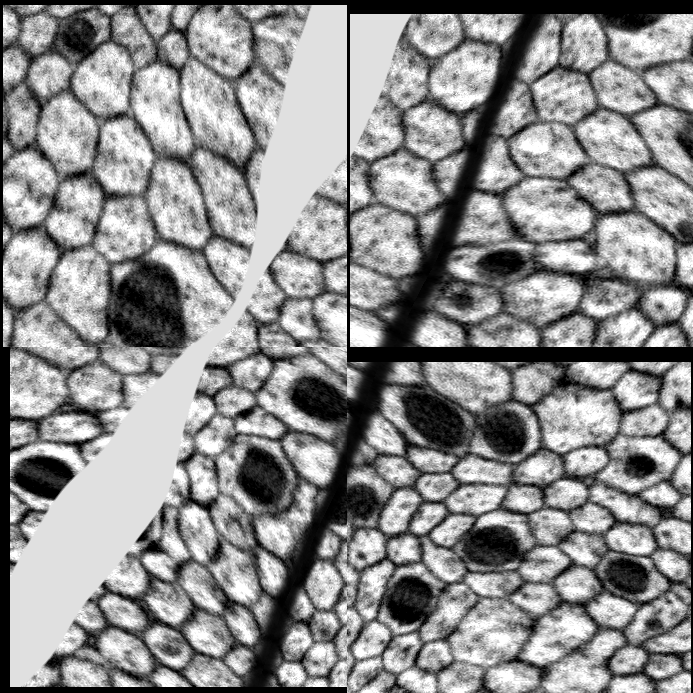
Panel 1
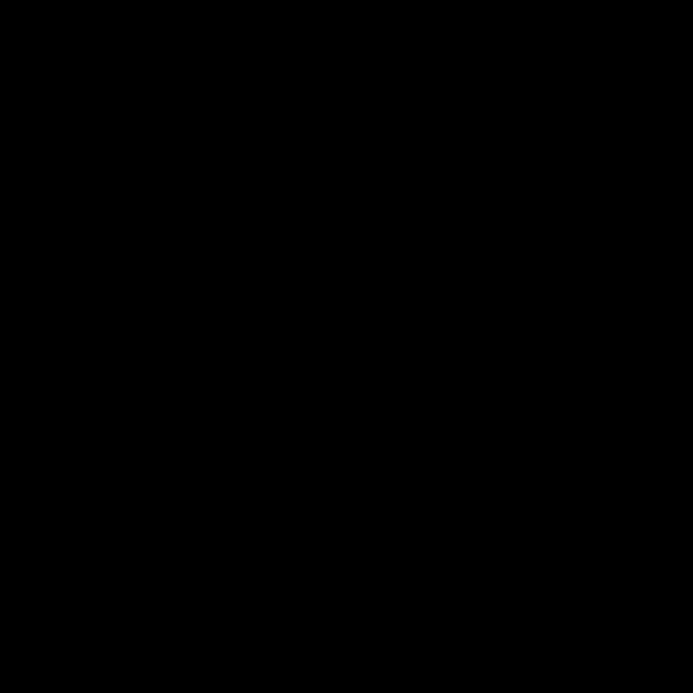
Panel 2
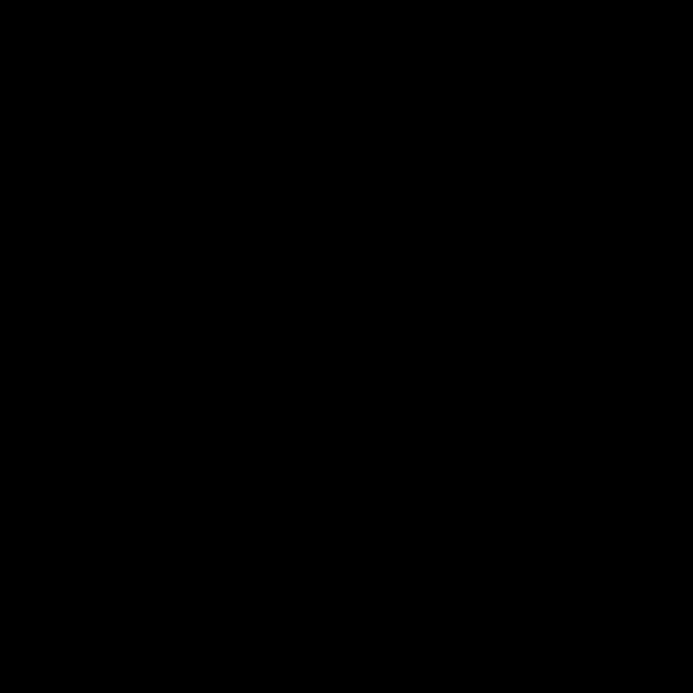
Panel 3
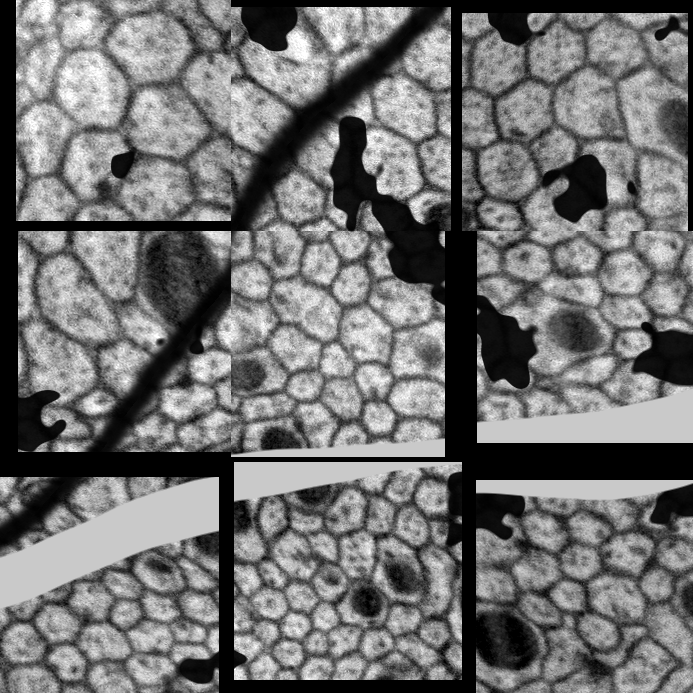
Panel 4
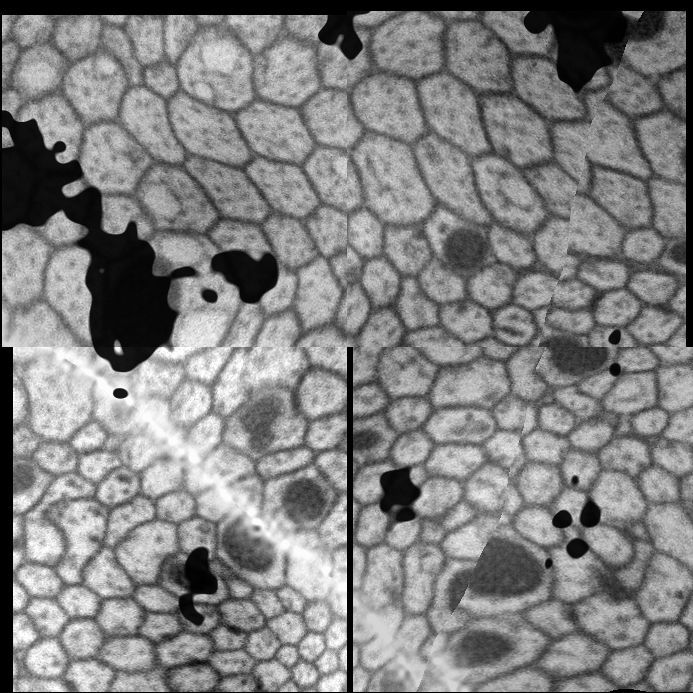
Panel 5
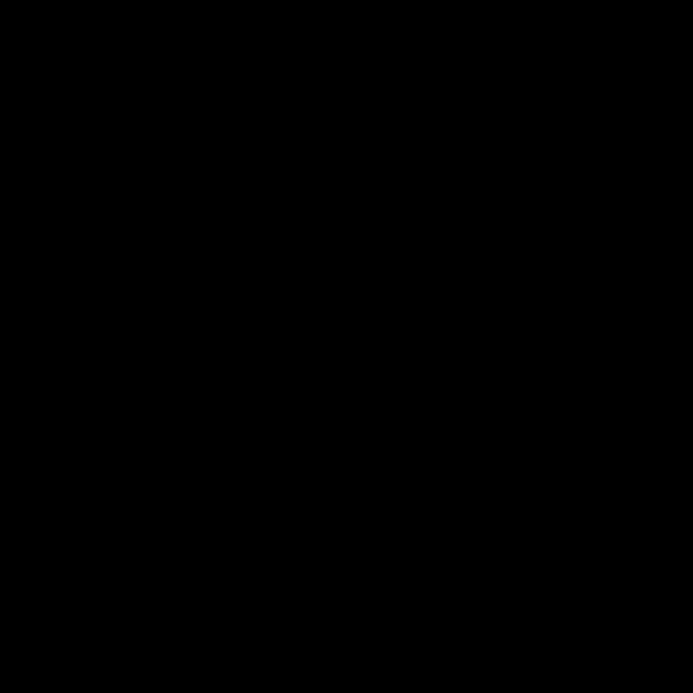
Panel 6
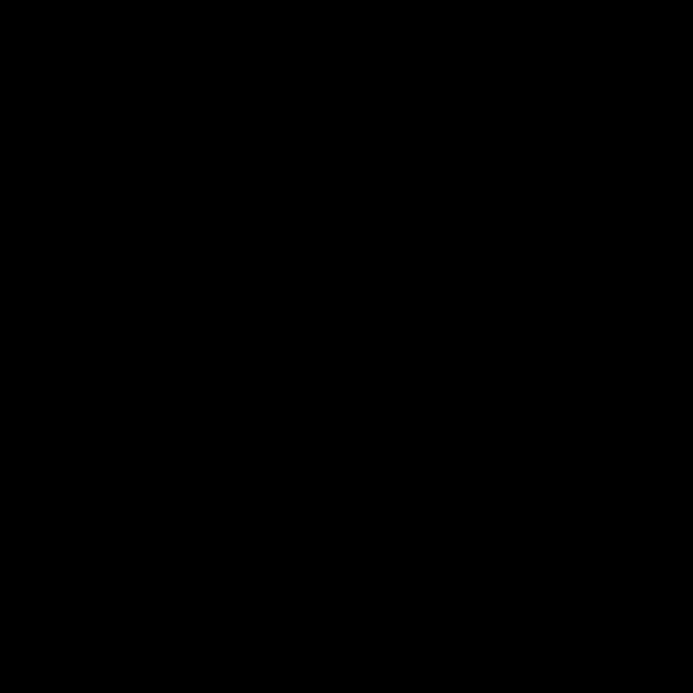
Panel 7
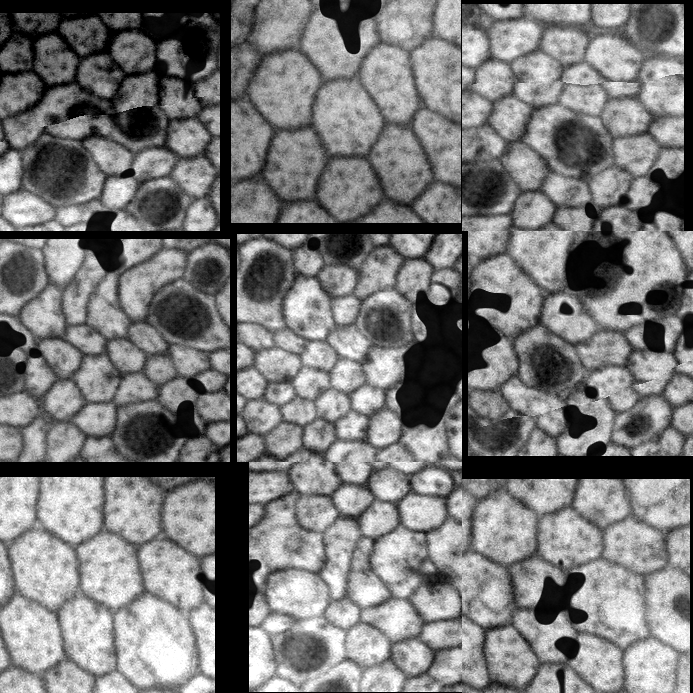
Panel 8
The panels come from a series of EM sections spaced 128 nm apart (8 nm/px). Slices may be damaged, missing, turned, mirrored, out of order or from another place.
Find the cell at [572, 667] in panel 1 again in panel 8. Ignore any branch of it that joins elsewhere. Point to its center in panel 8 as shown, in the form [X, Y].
[398, 621]

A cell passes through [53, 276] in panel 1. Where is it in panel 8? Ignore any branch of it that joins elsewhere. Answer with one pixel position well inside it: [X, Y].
[539, 244]

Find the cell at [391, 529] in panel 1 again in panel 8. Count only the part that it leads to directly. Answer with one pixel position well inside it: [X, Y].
[411, 238]

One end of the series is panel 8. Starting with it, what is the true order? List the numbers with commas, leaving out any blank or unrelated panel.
8, 5, 4, 1

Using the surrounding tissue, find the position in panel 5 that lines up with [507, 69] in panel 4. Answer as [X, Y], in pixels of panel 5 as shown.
[484, 70]

